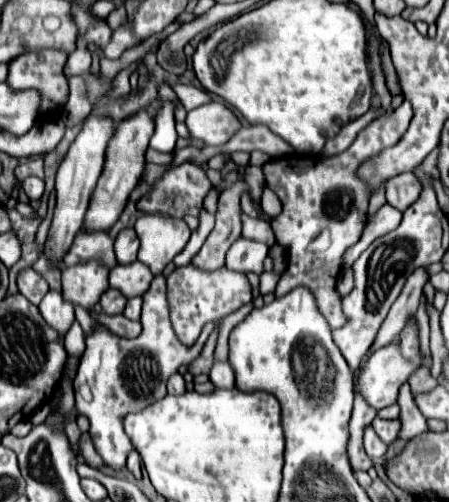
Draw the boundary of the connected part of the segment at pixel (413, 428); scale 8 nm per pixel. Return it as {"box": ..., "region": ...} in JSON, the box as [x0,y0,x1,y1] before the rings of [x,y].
{"box":[397,384,427,440],"region":[[[403,384],[403,386],[401,386],[401,390],[399,390],[399,400],[397,400],[397,402],[399,402],[399,406],[401,406],[401,416],[399,416],[399,420],[401,420],[401,424],[403,424],[399,436],[405,438],[405,440],[411,440],[411,438],[427,432],[425,416],[419,412],[419,408],[417,408],[417,404],[415,404],[415,400],[413,400],[413,394],[411,394],[411,390],[409,390],[409,384]]]}

